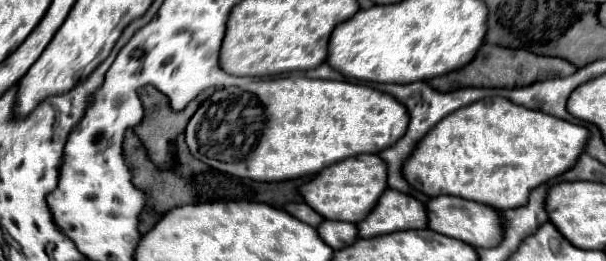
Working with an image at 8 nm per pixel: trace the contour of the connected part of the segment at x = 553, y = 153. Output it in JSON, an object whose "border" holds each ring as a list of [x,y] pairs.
{"border":[[[489,97],[457,109],[439,121],[439,125],[435,125],[435,129],[431,129],[431,133],[427,133],[419,145],[415,145],[415,153],[407,157],[407,165],[403,165],[403,177],[407,177],[407,183],[411,187],[429,197],[455,195],[485,203],[497,211],[515,209],[527,203],[531,189],[571,169],[577,157],[583,153],[587,139],[589,131],[581,125],[573,125],[547,113],[531,111],[527,107],[515,105],[505,97]]]}

